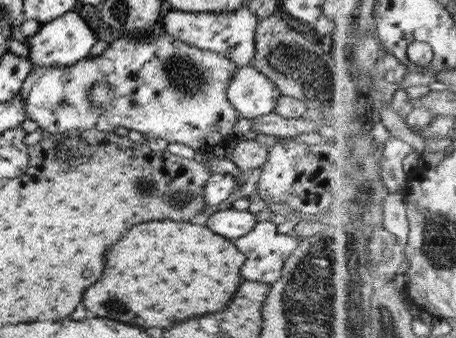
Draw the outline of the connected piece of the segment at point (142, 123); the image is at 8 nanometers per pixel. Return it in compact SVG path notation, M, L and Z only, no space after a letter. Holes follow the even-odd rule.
M149 31L137 38L129 37L126 40L125 37L119 37L100 55L89 55L75 65L33 67L24 78L19 94L24 102L26 118L50 134L79 136L93 129L112 132L113 128L123 126L128 131L140 132L145 138L161 138L169 144L179 142L194 151L211 150L231 138L231 128L240 117L226 97L227 86L236 69L234 62L219 53L201 50L165 33L159 35ZM96 82L110 84L112 96L107 108L95 106L87 98L88 90Z

